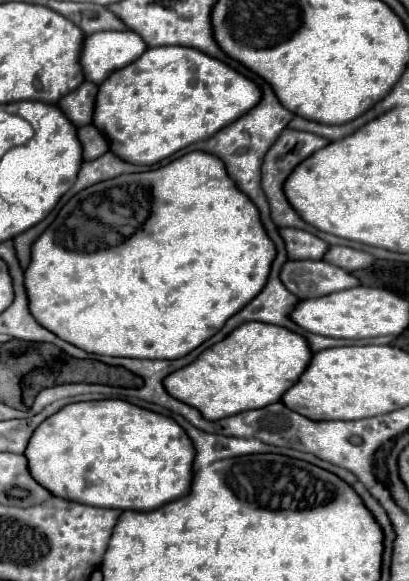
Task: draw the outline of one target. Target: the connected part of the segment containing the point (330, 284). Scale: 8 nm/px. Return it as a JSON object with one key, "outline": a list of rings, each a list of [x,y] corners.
{"outline":[[[323,259],[321,261],[287,261],[281,269],[281,281],[287,287],[287,291],[297,295],[301,301],[361,285],[359,279],[353,277],[349,271],[333,263],[327,263]]]}

